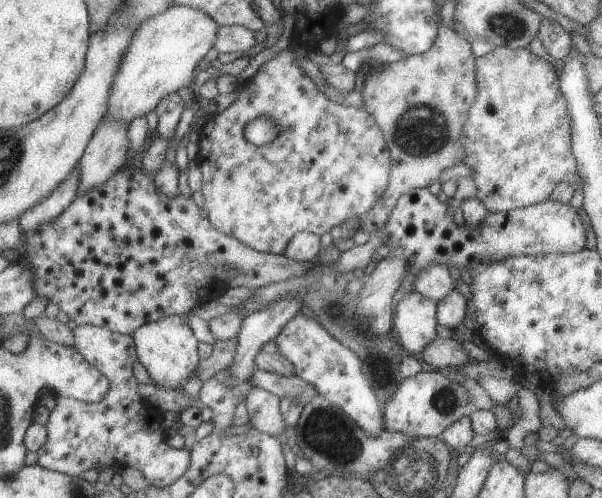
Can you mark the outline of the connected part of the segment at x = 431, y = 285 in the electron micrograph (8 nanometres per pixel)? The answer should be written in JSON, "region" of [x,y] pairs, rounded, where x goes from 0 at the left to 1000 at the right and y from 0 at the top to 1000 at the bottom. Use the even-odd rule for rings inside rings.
{"region":[[[716,530],[696,542],[684,564],[686,582],[704,598],[729,604],[754,576],[743,536],[733,530]]]}

